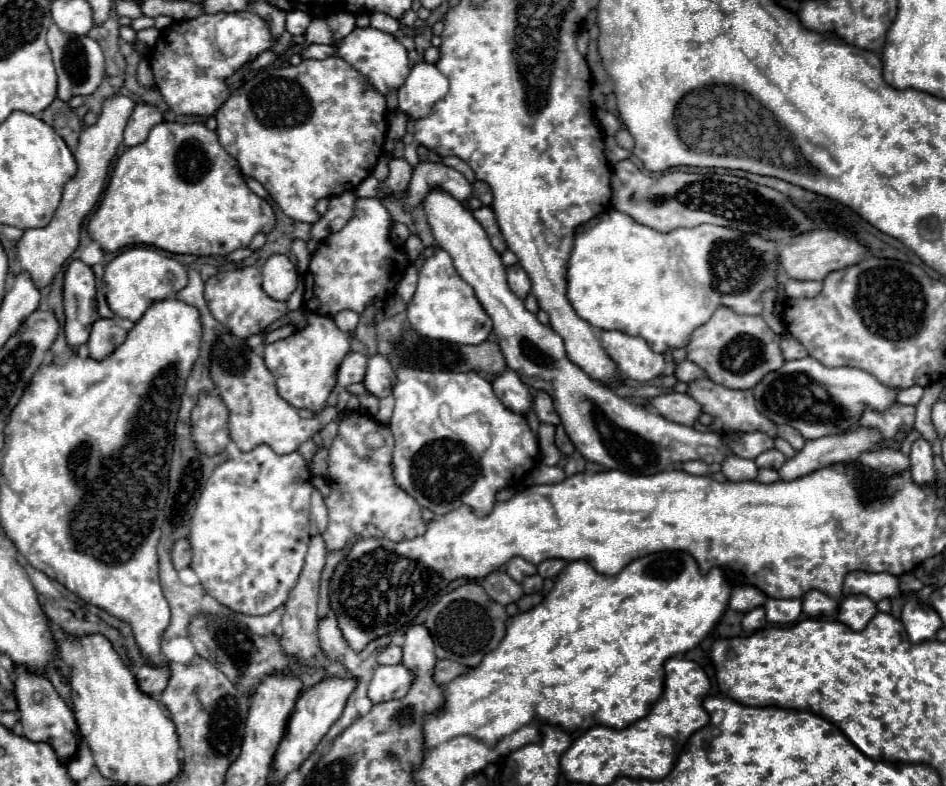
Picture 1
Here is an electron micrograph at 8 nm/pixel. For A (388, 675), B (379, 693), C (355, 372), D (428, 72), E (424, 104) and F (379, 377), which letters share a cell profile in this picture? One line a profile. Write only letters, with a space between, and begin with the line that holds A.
A B
C
D E
F

